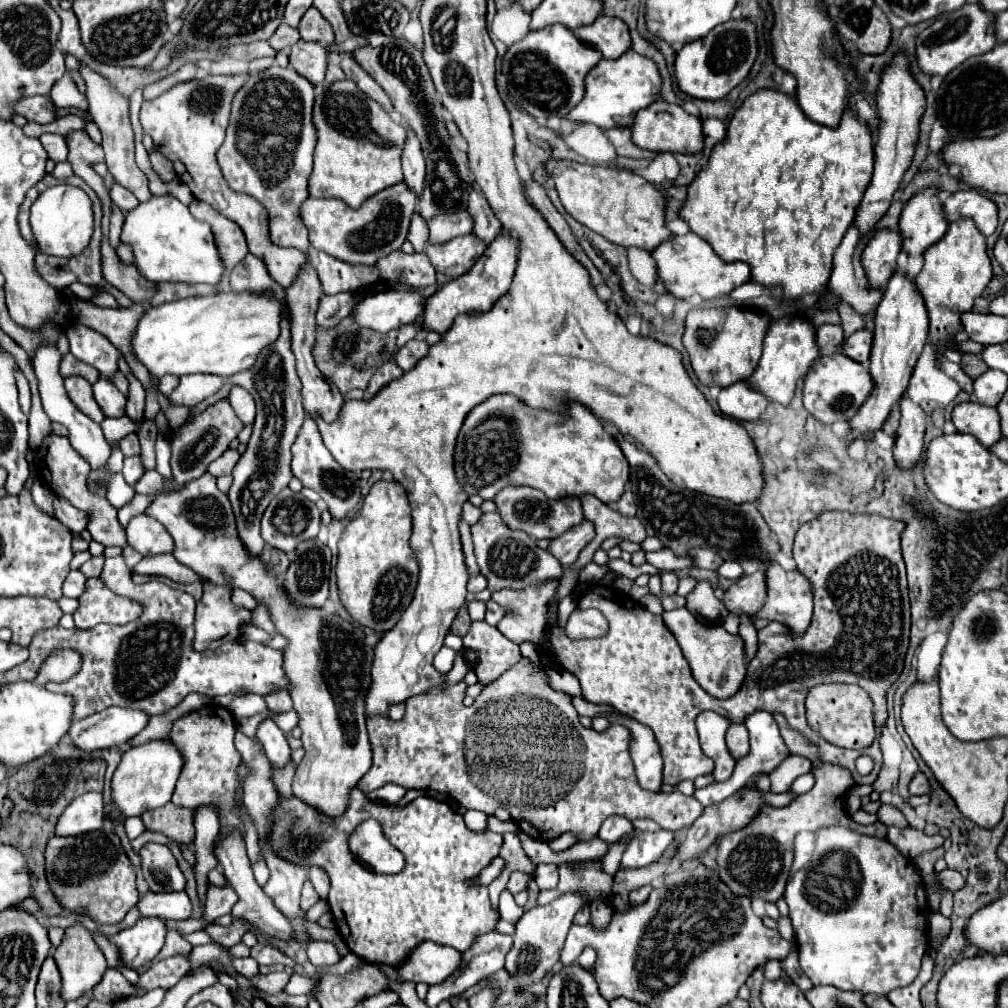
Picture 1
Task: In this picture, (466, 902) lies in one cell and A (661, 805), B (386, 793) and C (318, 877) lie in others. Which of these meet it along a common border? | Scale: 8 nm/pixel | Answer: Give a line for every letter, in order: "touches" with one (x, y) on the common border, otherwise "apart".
A: touches (425, 793)
B: touches (380, 801)
C: touches (326, 874)

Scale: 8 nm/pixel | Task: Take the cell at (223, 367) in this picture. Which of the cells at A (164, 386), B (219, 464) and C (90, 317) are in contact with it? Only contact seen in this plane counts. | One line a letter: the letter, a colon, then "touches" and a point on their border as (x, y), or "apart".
A: touches (169, 374)
B: apart
C: touches (132, 347)

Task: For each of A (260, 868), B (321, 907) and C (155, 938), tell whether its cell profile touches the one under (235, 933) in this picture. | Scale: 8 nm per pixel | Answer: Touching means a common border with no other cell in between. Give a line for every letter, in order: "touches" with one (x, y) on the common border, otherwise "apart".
A: apart
B: apart
C: apart

